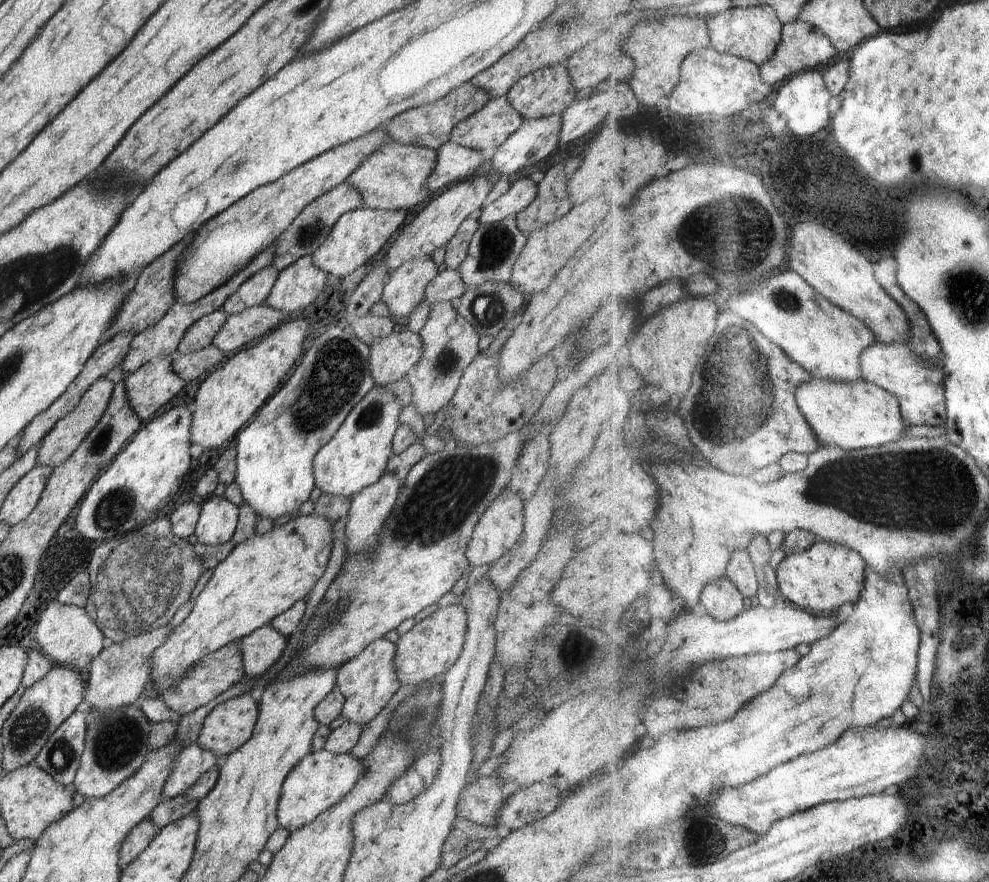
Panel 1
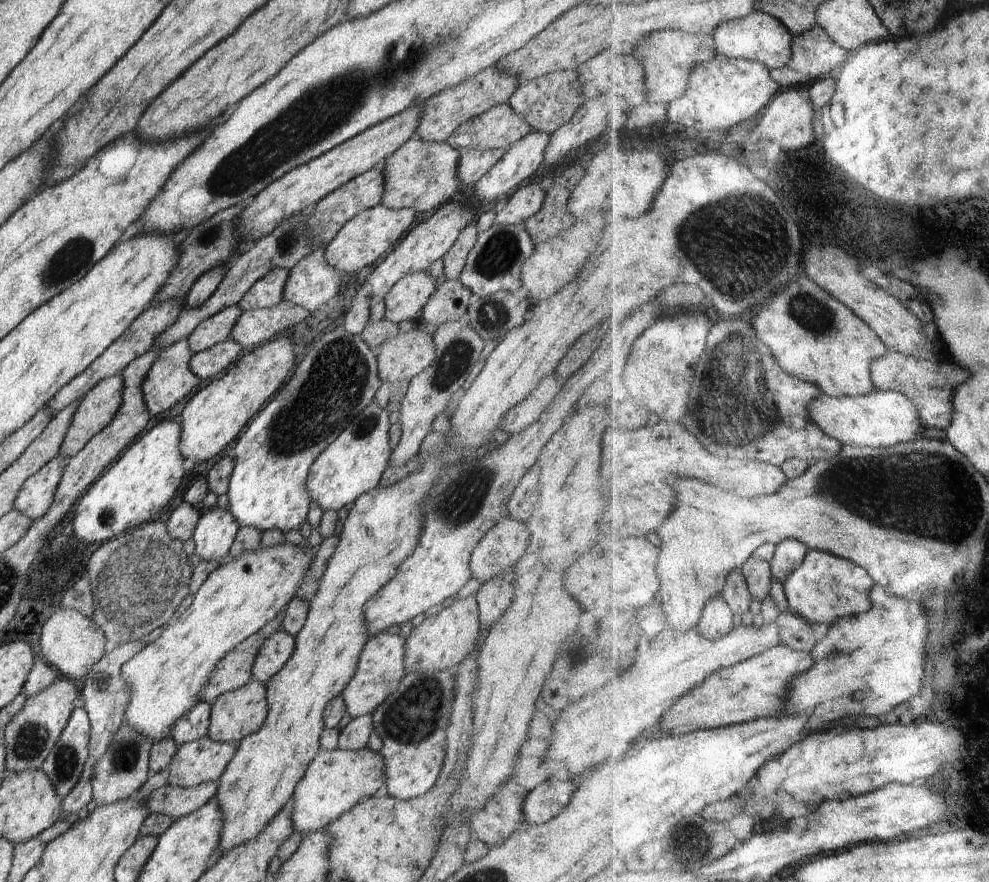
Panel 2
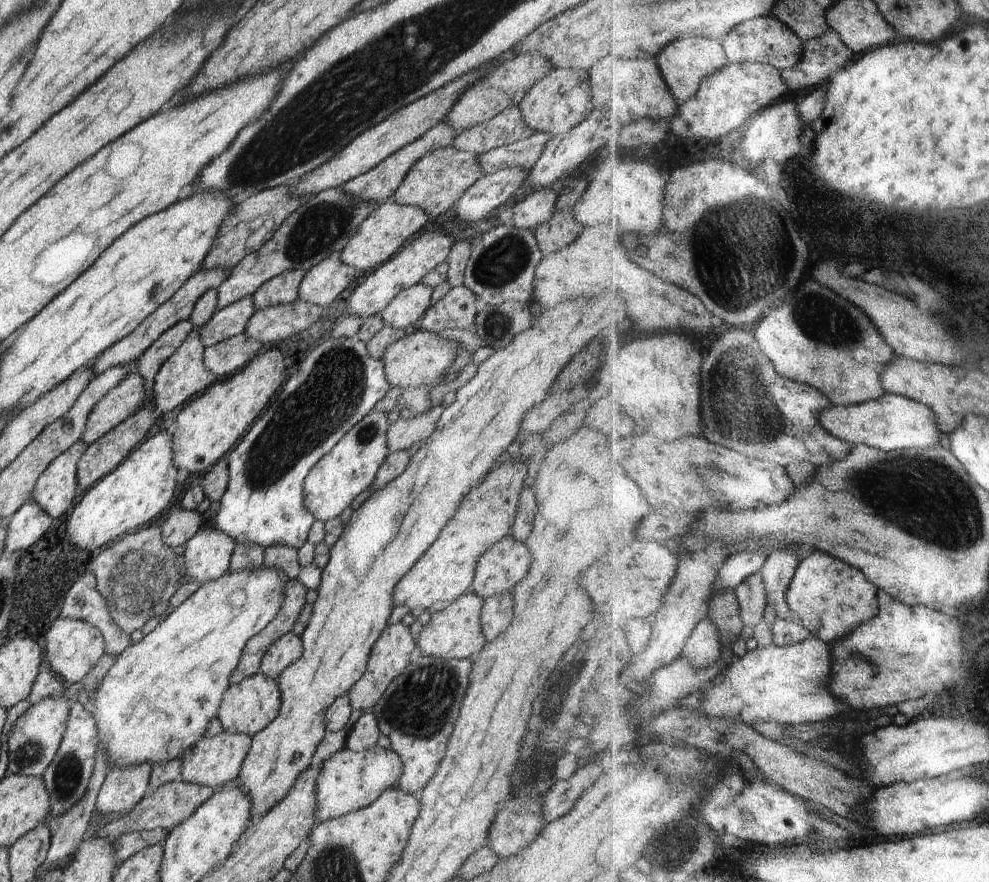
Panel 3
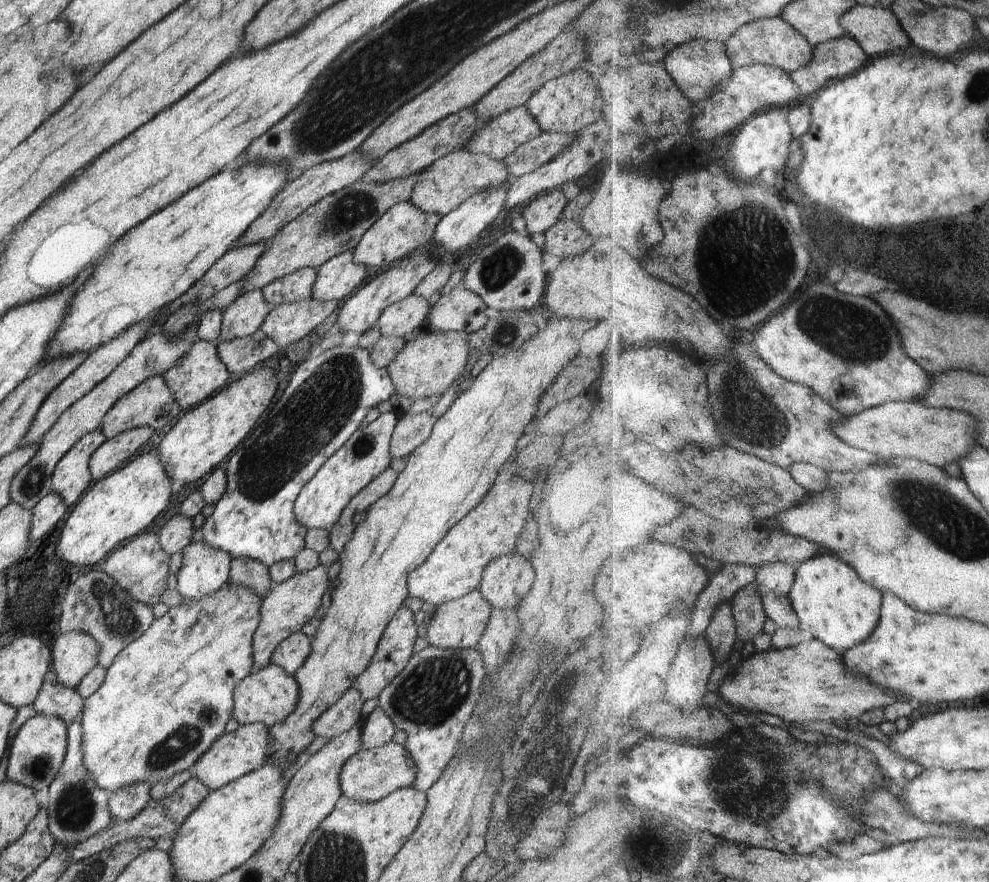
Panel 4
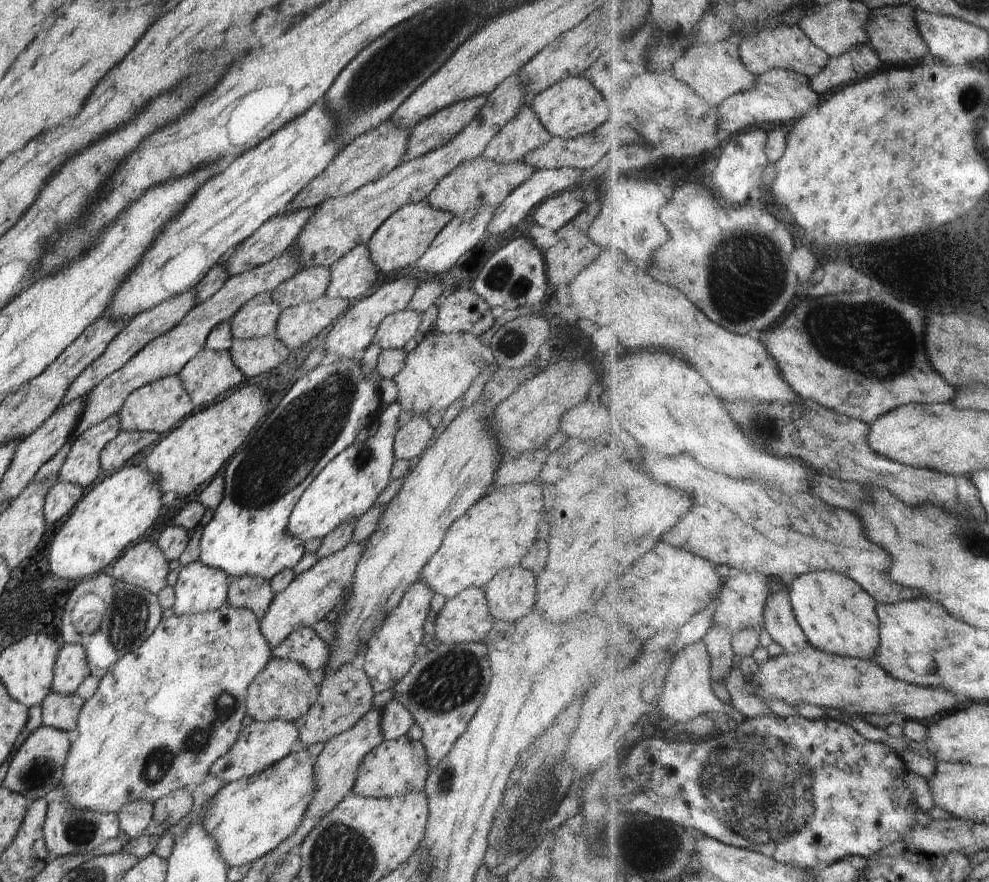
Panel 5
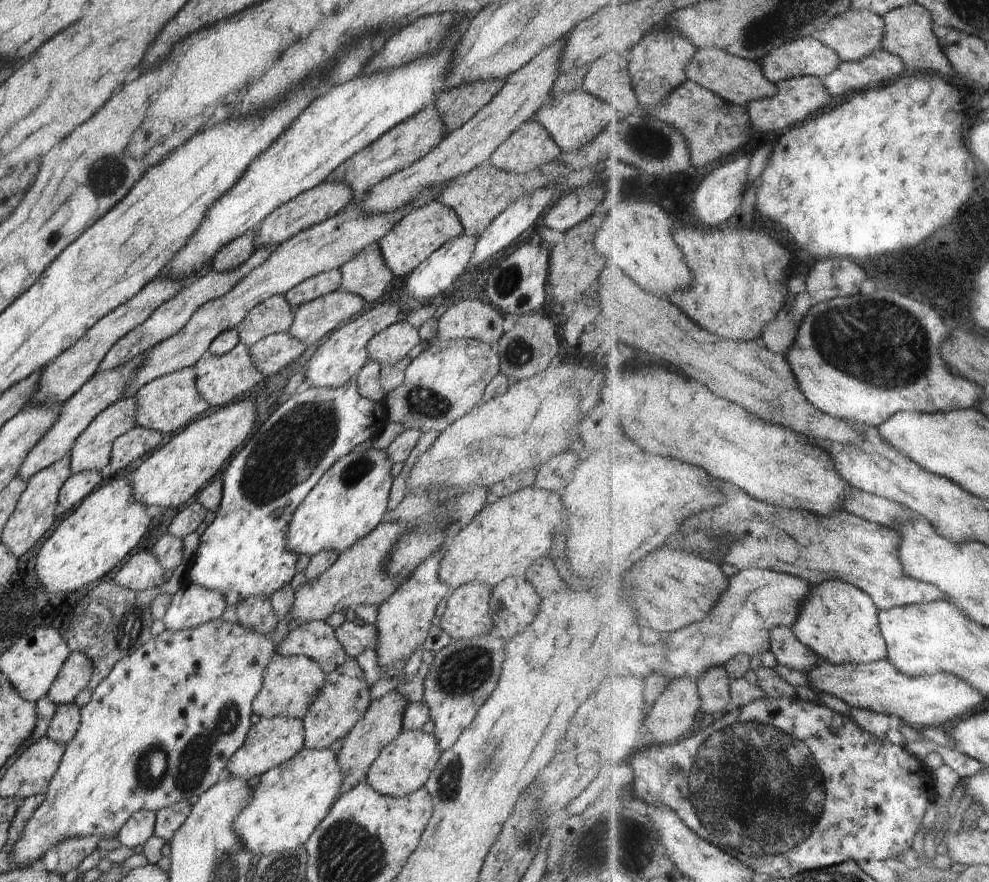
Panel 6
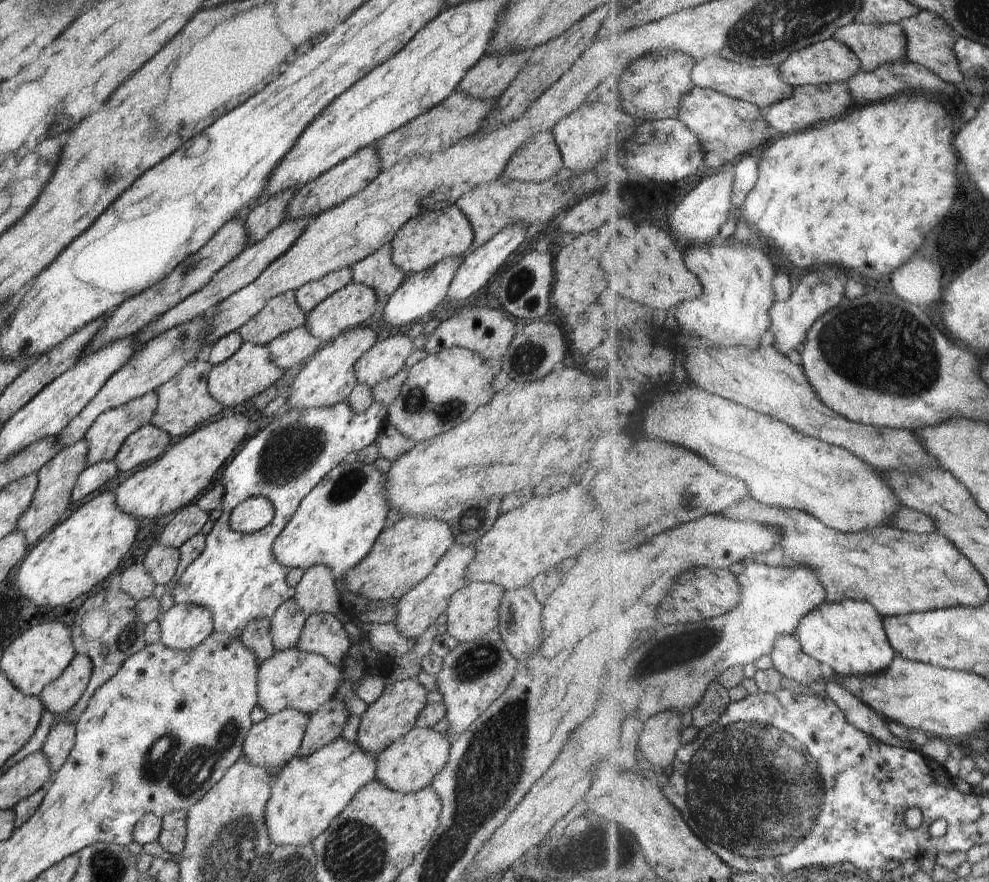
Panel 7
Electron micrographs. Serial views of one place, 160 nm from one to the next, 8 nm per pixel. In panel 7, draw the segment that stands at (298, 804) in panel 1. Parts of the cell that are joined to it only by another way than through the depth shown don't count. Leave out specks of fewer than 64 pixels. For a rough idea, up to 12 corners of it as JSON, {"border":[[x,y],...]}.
{"border":[[418,727],[376,757],[376,778],[401,794],[432,784],[451,739]]}

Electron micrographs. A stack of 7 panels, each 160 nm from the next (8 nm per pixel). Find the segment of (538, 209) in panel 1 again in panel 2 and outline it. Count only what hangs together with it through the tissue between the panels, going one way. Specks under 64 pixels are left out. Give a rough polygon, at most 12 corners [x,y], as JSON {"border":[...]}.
{"border":[[562,170],[538,214],[523,222],[535,247],[568,230],[577,218],[567,202],[584,174]]}

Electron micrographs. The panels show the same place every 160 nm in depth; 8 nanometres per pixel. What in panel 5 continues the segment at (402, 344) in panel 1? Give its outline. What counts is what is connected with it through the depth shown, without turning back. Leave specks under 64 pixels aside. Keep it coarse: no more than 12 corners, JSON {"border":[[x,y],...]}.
{"border":[[428,331],[392,378],[396,403],[430,418],[462,399],[494,352]]}

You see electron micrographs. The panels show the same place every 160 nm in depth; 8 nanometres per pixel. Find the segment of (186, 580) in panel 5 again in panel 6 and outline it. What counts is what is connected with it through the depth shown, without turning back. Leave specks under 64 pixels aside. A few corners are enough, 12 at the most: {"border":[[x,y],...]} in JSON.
{"border":[[184,582],[163,622],[183,631],[227,617],[221,592]]}

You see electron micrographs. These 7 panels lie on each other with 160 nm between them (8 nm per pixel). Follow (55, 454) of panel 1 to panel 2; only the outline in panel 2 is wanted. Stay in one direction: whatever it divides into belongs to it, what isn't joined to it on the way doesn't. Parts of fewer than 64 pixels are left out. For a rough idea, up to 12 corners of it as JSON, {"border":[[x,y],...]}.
{"border":[[124,376],[83,396],[59,447],[76,456],[114,420]]}

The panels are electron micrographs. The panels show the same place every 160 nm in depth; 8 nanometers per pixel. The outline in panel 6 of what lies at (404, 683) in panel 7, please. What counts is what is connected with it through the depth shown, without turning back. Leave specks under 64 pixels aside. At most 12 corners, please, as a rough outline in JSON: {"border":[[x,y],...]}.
{"border":[[405,699],[370,703],[338,753],[337,796],[365,783],[380,751],[402,733]]}

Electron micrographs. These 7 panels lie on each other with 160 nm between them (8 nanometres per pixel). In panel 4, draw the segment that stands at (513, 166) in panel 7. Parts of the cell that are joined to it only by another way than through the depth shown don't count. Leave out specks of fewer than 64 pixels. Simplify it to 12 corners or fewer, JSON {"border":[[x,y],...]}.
{"border":[[522,105],[490,119],[464,148],[501,161],[540,136]]}

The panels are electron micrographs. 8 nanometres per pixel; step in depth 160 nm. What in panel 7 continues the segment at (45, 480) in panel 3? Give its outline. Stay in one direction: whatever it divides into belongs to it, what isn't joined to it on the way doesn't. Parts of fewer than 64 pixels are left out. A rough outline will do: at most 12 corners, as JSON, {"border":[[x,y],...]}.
{"border":[[156,391],[105,411],[86,432],[86,464],[112,461],[150,425]]}

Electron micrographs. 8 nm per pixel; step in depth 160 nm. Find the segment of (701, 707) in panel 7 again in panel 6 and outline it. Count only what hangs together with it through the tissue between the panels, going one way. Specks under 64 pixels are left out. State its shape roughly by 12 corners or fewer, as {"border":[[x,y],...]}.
{"border":[[726,665],[701,676],[703,710],[717,718],[732,706]]}

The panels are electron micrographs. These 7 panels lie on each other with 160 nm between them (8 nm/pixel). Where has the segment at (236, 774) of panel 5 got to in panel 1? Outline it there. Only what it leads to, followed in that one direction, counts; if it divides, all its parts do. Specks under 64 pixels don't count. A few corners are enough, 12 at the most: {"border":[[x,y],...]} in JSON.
{"border":[[196,743],[179,752],[163,786],[163,799],[184,795],[220,763]]}

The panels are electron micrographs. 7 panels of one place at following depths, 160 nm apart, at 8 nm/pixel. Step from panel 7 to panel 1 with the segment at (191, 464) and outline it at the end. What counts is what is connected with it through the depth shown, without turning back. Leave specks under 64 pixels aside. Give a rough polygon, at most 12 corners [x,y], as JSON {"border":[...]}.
{"border":[[289,318],[198,388],[191,444],[217,449],[303,355]]}

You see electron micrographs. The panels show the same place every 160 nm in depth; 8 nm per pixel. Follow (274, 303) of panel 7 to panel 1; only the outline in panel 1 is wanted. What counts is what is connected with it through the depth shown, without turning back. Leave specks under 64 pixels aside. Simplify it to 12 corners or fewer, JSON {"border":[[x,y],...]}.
{"border":[[218,309],[186,330],[177,351],[187,355],[212,345],[228,320]]}

